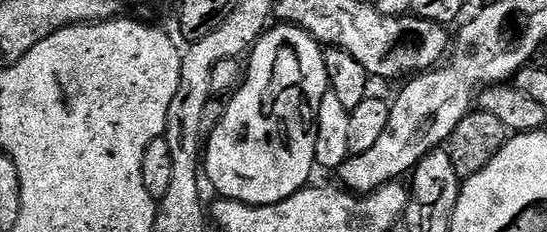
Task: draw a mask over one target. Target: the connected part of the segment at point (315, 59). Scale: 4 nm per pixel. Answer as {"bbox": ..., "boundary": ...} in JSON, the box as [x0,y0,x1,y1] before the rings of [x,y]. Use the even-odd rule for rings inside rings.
{"bbox":[203,25,331,207],"boundary":[[[290,25],[270,26],[265,34],[257,40],[248,59],[247,74],[244,76],[240,86],[232,92],[231,98],[228,100],[225,112],[223,113],[223,121],[215,130],[208,132],[207,146],[203,151],[203,171],[207,176],[208,182],[209,179],[213,182],[214,189],[218,191],[216,193],[218,196],[234,199],[235,201],[246,203],[252,207],[266,207],[267,205],[275,205],[279,201],[291,197],[297,191],[302,191],[310,180],[312,180],[309,178],[313,175],[313,169],[315,170],[318,166],[316,161],[317,118],[319,117],[320,105],[323,103],[323,97],[331,88],[329,85],[327,65],[325,64],[325,51],[322,45],[314,40],[312,36],[301,27]]]}

